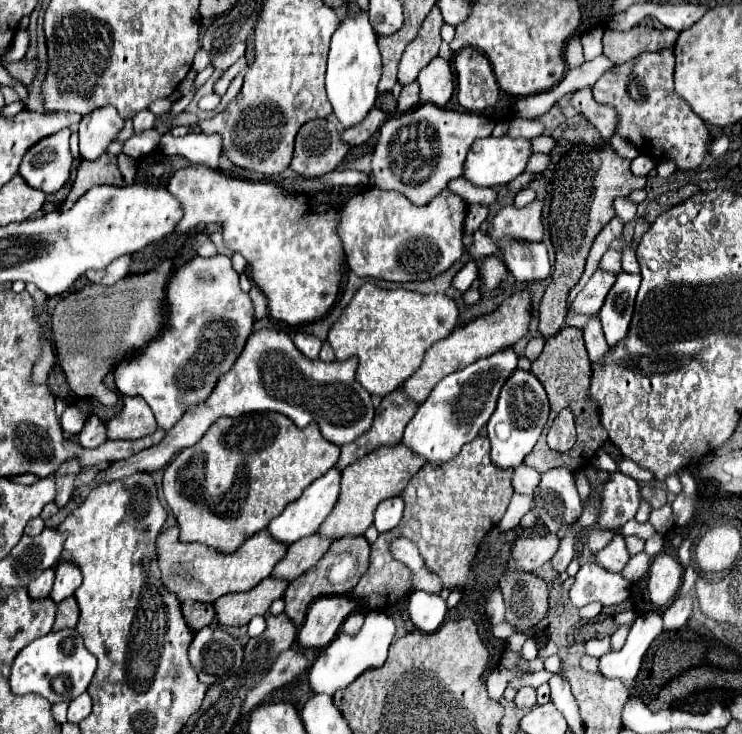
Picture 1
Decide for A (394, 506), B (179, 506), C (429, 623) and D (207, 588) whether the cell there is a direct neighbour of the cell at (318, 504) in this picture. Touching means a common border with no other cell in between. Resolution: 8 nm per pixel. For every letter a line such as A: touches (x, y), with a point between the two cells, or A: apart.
A: apart
B: touches (300, 495)
C: apart
D: touches (275, 539)

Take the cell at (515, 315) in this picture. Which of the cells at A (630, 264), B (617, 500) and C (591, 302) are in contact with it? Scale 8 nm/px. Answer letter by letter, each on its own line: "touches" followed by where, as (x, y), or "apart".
A: apart
B: apart
C: apart

